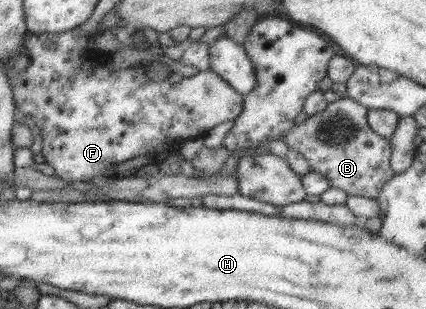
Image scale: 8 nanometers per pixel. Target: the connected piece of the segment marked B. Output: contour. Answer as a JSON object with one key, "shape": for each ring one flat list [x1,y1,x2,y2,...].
{"shape":[[341,96,329,102,322,111,306,117,302,123,294,123,279,139,288,149,304,157,311,172,322,175,329,187,339,189,347,196,375,200,394,172,389,166,390,143,370,129,367,110,351,98]]}

